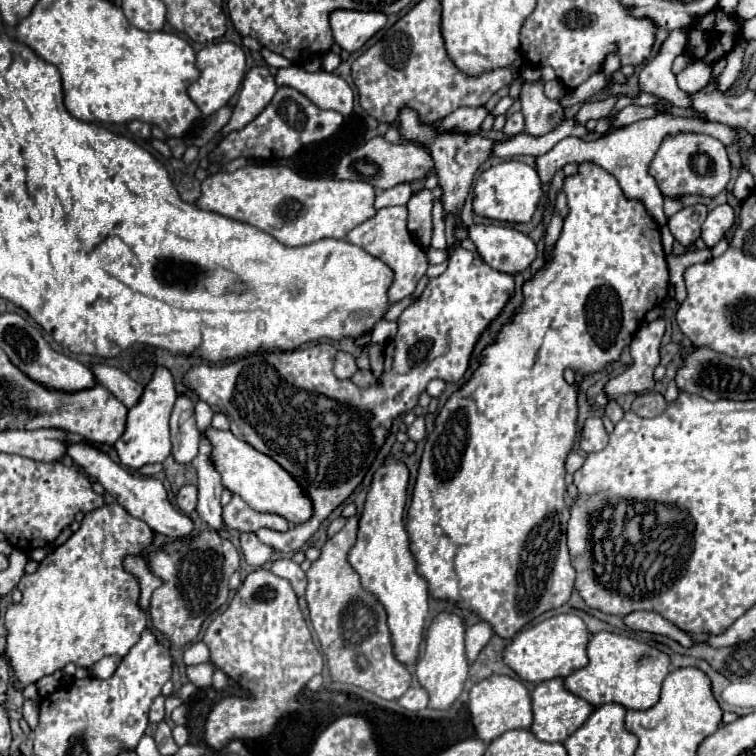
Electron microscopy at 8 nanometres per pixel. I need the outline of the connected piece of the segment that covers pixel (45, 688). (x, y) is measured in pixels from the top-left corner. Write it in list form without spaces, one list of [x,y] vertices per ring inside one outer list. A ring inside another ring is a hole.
[[[43,676],[41,680],[37,680],[37,688],[41,696],[49,696],[51,692],[55,692],[61,686],[61,682],[57,682],[53,676]]]

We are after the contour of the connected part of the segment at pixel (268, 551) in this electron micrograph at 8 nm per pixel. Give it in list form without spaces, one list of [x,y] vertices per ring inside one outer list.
[[[241,532],[241,548],[243,548],[247,564],[255,566],[255,568],[269,562],[269,558],[273,554],[273,548],[259,542],[255,532]]]

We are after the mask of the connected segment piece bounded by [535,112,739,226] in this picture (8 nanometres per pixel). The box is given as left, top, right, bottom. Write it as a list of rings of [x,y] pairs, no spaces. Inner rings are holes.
[[[659,112],[653,118],[637,120],[637,122],[629,124],[629,126],[625,126],[625,128],[619,128],[615,132],[607,132],[605,136],[601,136],[597,140],[583,140],[583,138],[577,138],[577,136],[567,136],[561,142],[557,142],[547,154],[535,158],[537,172],[539,172],[541,182],[549,184],[553,174],[559,168],[563,168],[565,164],[569,164],[569,162],[575,162],[575,164],[581,164],[581,162],[599,164],[601,168],[605,168],[607,172],[611,172],[619,180],[619,184],[621,184],[621,188],[623,188],[627,198],[643,200],[643,204],[647,206],[647,212],[659,222],[659,226],[665,226],[667,224],[667,216],[663,214],[663,194],[661,194],[655,178],[649,174],[649,164],[651,164],[655,152],[659,150],[661,142],[667,136],[675,136],[675,134],[681,134],[681,132],[709,134],[709,136],[715,136],[717,140],[721,140],[725,146],[733,146],[739,140],[737,130],[727,126],[727,124],[711,122],[707,118],[683,118],[683,116],[675,116],[671,112]]]

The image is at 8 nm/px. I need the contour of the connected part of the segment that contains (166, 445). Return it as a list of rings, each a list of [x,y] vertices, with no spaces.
[[[157,366],[149,384],[145,386],[139,402],[129,408],[127,412],[127,426],[123,436],[115,442],[115,450],[121,458],[121,464],[129,468],[141,468],[145,464],[163,462],[171,454],[171,440],[169,440],[169,414],[175,404],[175,382],[171,372],[165,366]]]

